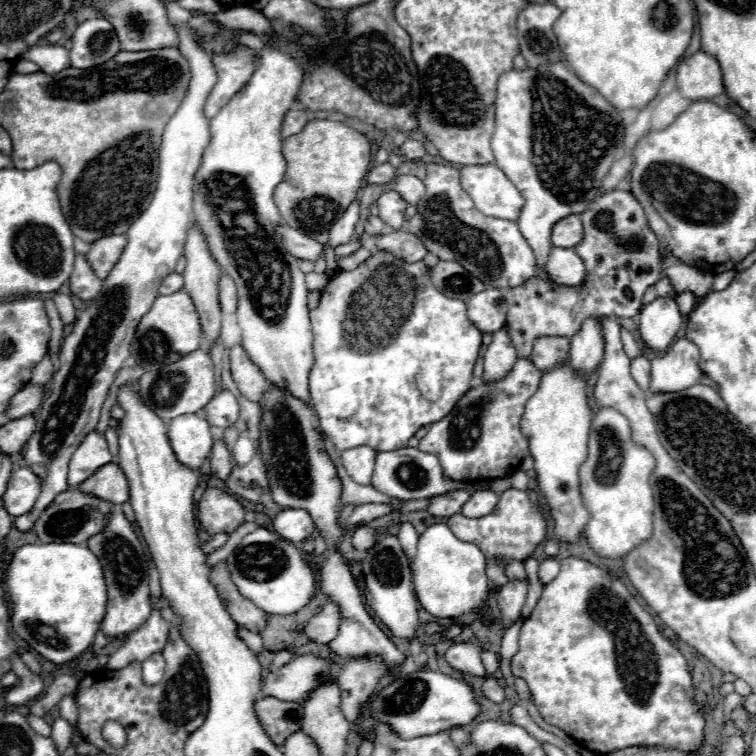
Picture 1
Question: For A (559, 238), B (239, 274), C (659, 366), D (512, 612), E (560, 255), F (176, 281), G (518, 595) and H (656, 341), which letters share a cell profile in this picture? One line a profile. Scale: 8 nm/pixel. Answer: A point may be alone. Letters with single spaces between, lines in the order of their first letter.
A
B
C
D G
E
F
H

